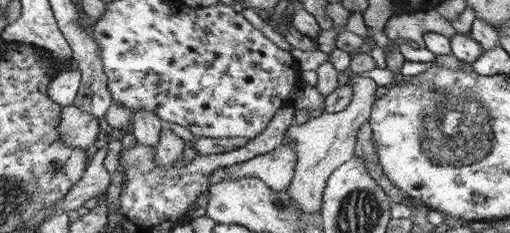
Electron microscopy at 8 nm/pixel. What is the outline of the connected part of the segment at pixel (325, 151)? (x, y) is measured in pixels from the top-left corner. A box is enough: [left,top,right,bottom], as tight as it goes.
[283,68,378,214]

